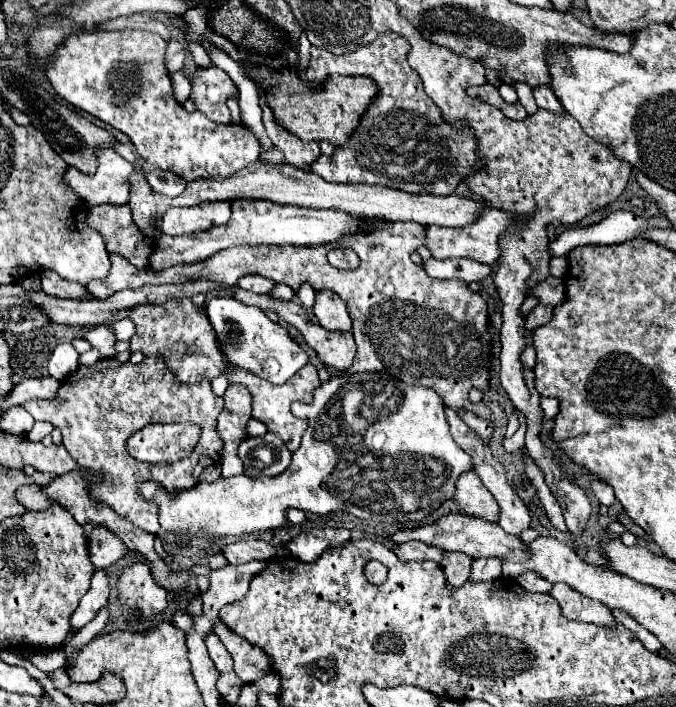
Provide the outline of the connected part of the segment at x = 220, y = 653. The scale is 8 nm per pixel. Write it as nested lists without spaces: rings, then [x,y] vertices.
[[[210,632],[206,638],[206,648],[210,652],[210,658],[214,660],[214,666],[220,670],[220,672],[228,672],[232,670],[232,658],[228,654],[228,650],[224,648],[224,644],[218,640],[218,636],[214,632]]]

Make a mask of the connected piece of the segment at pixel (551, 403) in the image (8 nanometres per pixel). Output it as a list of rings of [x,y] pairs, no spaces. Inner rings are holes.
[[[540,398],[540,408],[544,420],[552,420],[558,412],[558,400],[556,398]]]

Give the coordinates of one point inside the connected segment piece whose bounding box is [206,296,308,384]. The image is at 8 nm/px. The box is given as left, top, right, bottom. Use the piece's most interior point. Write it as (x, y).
(250, 339)

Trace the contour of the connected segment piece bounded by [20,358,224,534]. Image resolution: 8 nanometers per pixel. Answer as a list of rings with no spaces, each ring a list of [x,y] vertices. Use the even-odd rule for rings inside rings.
[[[104,358],[104,360],[96,362],[94,366],[80,366],[72,376],[68,376],[68,380],[62,380],[58,394],[54,398],[48,398],[48,400],[32,398],[20,406],[24,410],[28,410],[34,420],[46,420],[60,428],[62,442],[64,442],[68,454],[78,462],[80,468],[92,468],[92,470],[104,474],[104,480],[100,484],[92,486],[94,500],[100,500],[100,502],[112,506],[120,516],[126,516],[132,524],[136,524],[138,528],[146,530],[150,534],[158,534],[158,530],[160,530],[158,504],[154,500],[146,500],[140,494],[140,484],[146,480],[152,480],[152,482],[158,482],[170,496],[176,496],[178,492],[196,486],[200,472],[206,466],[218,462],[220,452],[222,452],[222,440],[216,432],[216,418],[224,408],[224,400],[214,396],[208,380],[202,380],[198,384],[182,384],[180,380],[176,380],[172,376],[172,372],[168,372],[168,368],[164,368],[164,360],[144,358],[140,364],[130,364],[130,362],[120,364],[114,358]],[[169,422],[194,422],[202,430],[196,448],[182,462],[178,462],[178,464],[144,464],[144,462],[132,460],[132,456],[128,456],[128,454],[120,454],[120,446],[124,446],[126,438],[132,432],[144,428],[146,424],[168,424]]]

